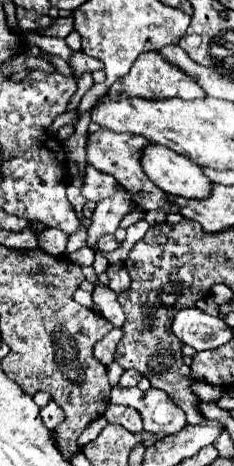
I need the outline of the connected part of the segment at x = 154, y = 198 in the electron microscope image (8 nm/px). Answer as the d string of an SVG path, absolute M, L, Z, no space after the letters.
M98 129L96 133L92 133L88 137L88 143L86 143L86 159L92 167L96 167L98 171L102 173L108 173L112 175L124 189L128 189L128 193L132 193L132 197L136 197L136 205L144 211L158 211L162 209L164 213L178 213L176 205L170 205L166 203L166 193L156 187L148 175L144 173L142 165L140 165L140 157L142 157L142 151L144 147L148 147L150 143L144 141L144 137L136 137L132 133L108 133L108 129Z

